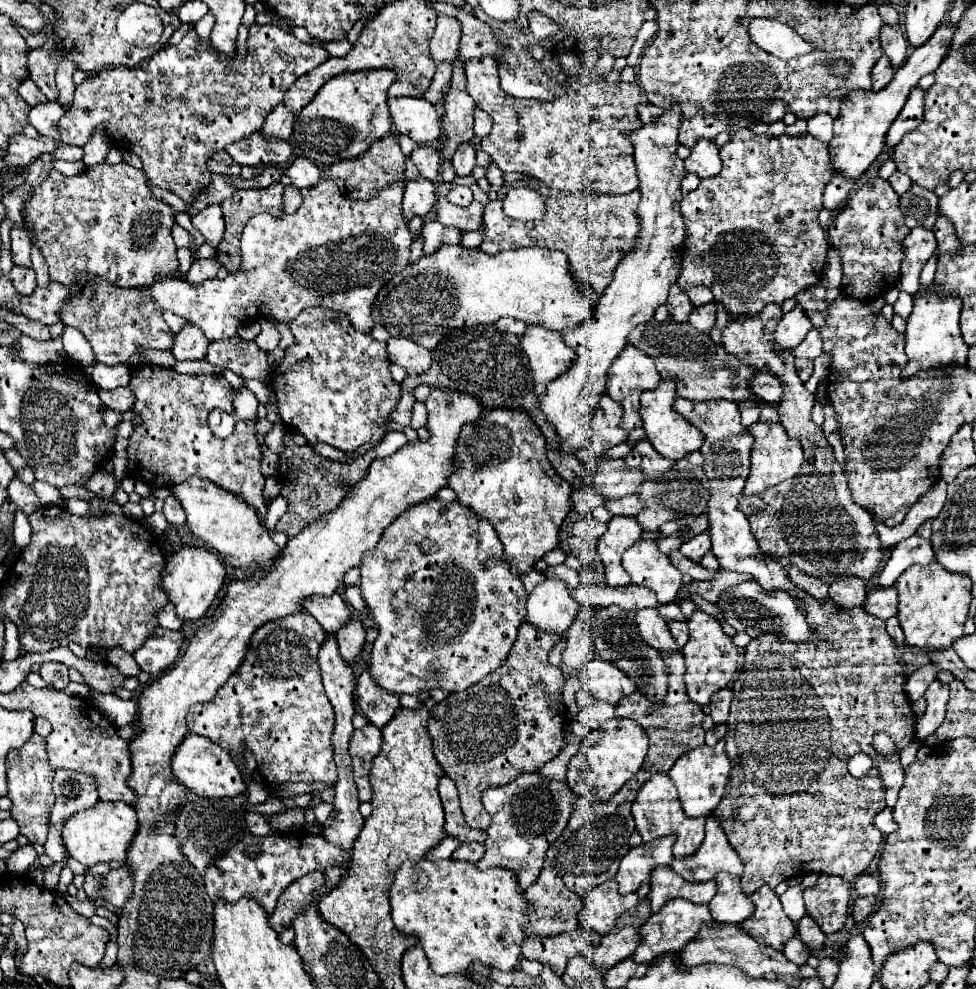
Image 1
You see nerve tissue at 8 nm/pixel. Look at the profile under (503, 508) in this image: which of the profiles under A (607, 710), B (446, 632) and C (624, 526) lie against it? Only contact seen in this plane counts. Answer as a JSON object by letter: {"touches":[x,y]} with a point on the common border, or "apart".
{"A":"apart","B":{"touches":[496,533]},"C":"apart"}

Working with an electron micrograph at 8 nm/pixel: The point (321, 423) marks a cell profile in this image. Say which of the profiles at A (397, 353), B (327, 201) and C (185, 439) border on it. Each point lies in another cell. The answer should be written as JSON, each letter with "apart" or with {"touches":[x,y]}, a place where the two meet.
{"A":{"touches":[386,354]},"B":{"touches":[332,310]},"C":"apart"}

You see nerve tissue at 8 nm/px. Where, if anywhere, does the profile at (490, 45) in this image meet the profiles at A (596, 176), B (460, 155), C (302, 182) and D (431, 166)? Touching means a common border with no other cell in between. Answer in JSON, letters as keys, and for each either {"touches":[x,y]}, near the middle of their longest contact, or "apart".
{"A":{"touches":[480,56]},"B":"apart","C":"apart","D":"apart"}

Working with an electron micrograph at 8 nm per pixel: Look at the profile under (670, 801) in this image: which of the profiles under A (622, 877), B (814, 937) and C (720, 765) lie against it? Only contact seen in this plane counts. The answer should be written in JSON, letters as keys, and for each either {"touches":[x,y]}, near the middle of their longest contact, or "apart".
{"A":{"touches":[665,836]},"B":"apart","C":{"touches":[679,799]}}

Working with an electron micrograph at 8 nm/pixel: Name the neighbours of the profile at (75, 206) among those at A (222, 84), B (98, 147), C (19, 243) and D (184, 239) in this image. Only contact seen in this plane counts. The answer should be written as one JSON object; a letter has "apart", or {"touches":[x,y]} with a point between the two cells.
{"A":{"touches":[144,173]},"B":{"touches":[95,165]},"C":{"touches":[27,233]},"D":{"touches":[172,236]}}

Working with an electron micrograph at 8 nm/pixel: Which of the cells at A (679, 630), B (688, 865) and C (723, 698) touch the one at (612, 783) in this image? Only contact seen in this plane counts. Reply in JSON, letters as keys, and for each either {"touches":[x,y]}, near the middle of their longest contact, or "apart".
{"A":"apart","B":"apart","C":"apart"}

